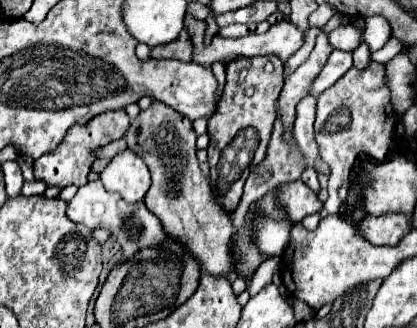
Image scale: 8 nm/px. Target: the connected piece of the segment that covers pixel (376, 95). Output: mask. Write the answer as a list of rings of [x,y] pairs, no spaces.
[[[372,61],[366,69],[350,67],[344,77],[340,77],[324,95],[318,97],[316,109],[316,143],[320,147],[320,157],[328,163],[328,201],[324,203],[328,213],[338,213],[342,207],[342,199],[338,197],[338,189],[350,181],[354,163],[358,155],[370,153],[372,159],[384,161],[386,153],[394,139],[394,129],[398,123],[398,115],[390,105],[390,91],[384,83],[384,65]]]

